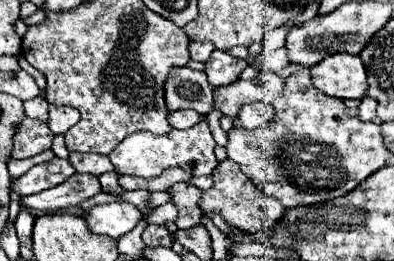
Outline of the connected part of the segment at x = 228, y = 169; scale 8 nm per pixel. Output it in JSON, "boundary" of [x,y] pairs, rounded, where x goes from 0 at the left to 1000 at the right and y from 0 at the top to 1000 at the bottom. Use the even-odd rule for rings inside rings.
{"boundary":[[[586,613],[551,628],[551,644],[541,651],[541,713],[515,743],[515,812],[536,812],[536,805],[561,812],[561,828],[581,858],[622,889],[662,889],[678,866],[708,858],[708,843],[723,828],[723,797],[713,789],[713,774],[688,751],[657,743],[647,705]]]}

